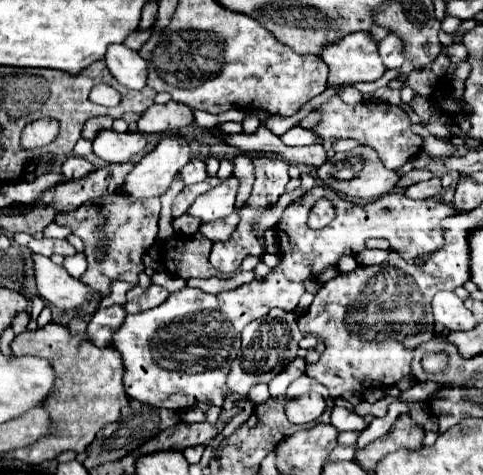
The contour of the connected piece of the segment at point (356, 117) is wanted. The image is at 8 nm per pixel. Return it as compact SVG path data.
M333 95L329 101L315 107L315 111L321 113L319 123L311 129L321 139L355 139L359 145L369 145L377 151L379 161L387 169L399 169L403 167L413 155L421 151L423 139L419 135L413 135L411 121L398 106L387 103L373 103L373 101L361 101L357 105L347 105L339 99L339 95Z

